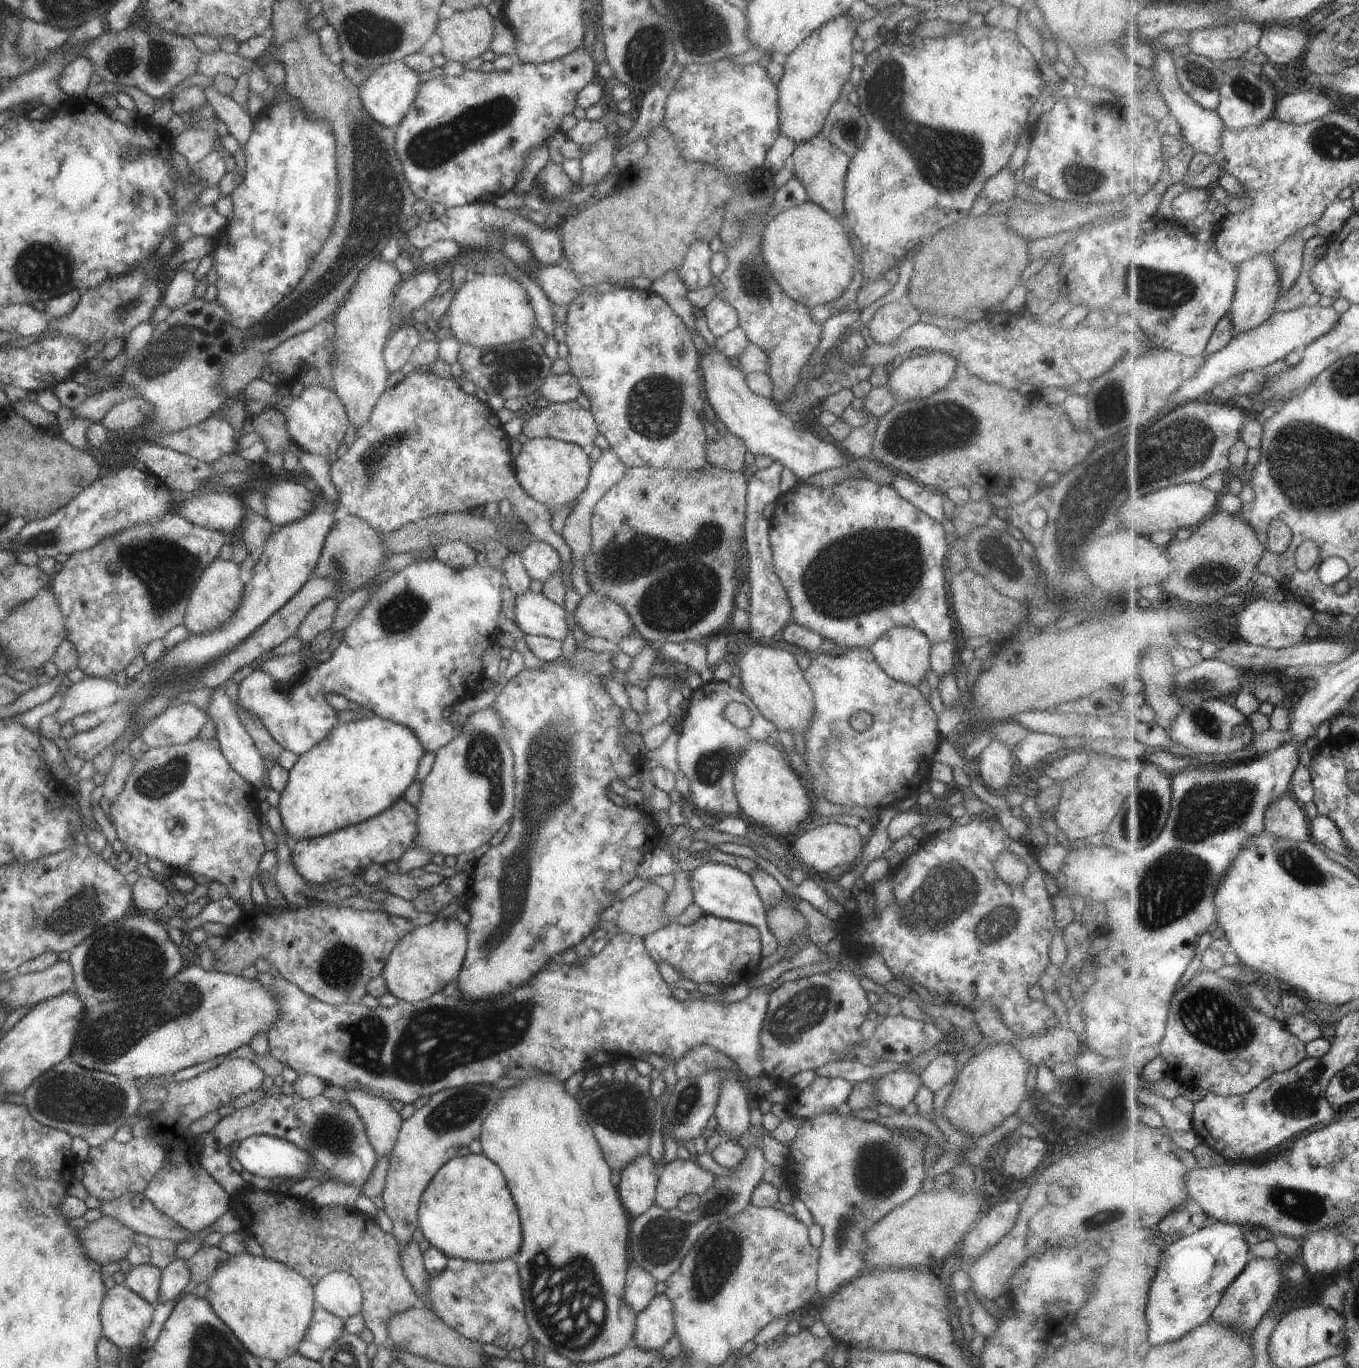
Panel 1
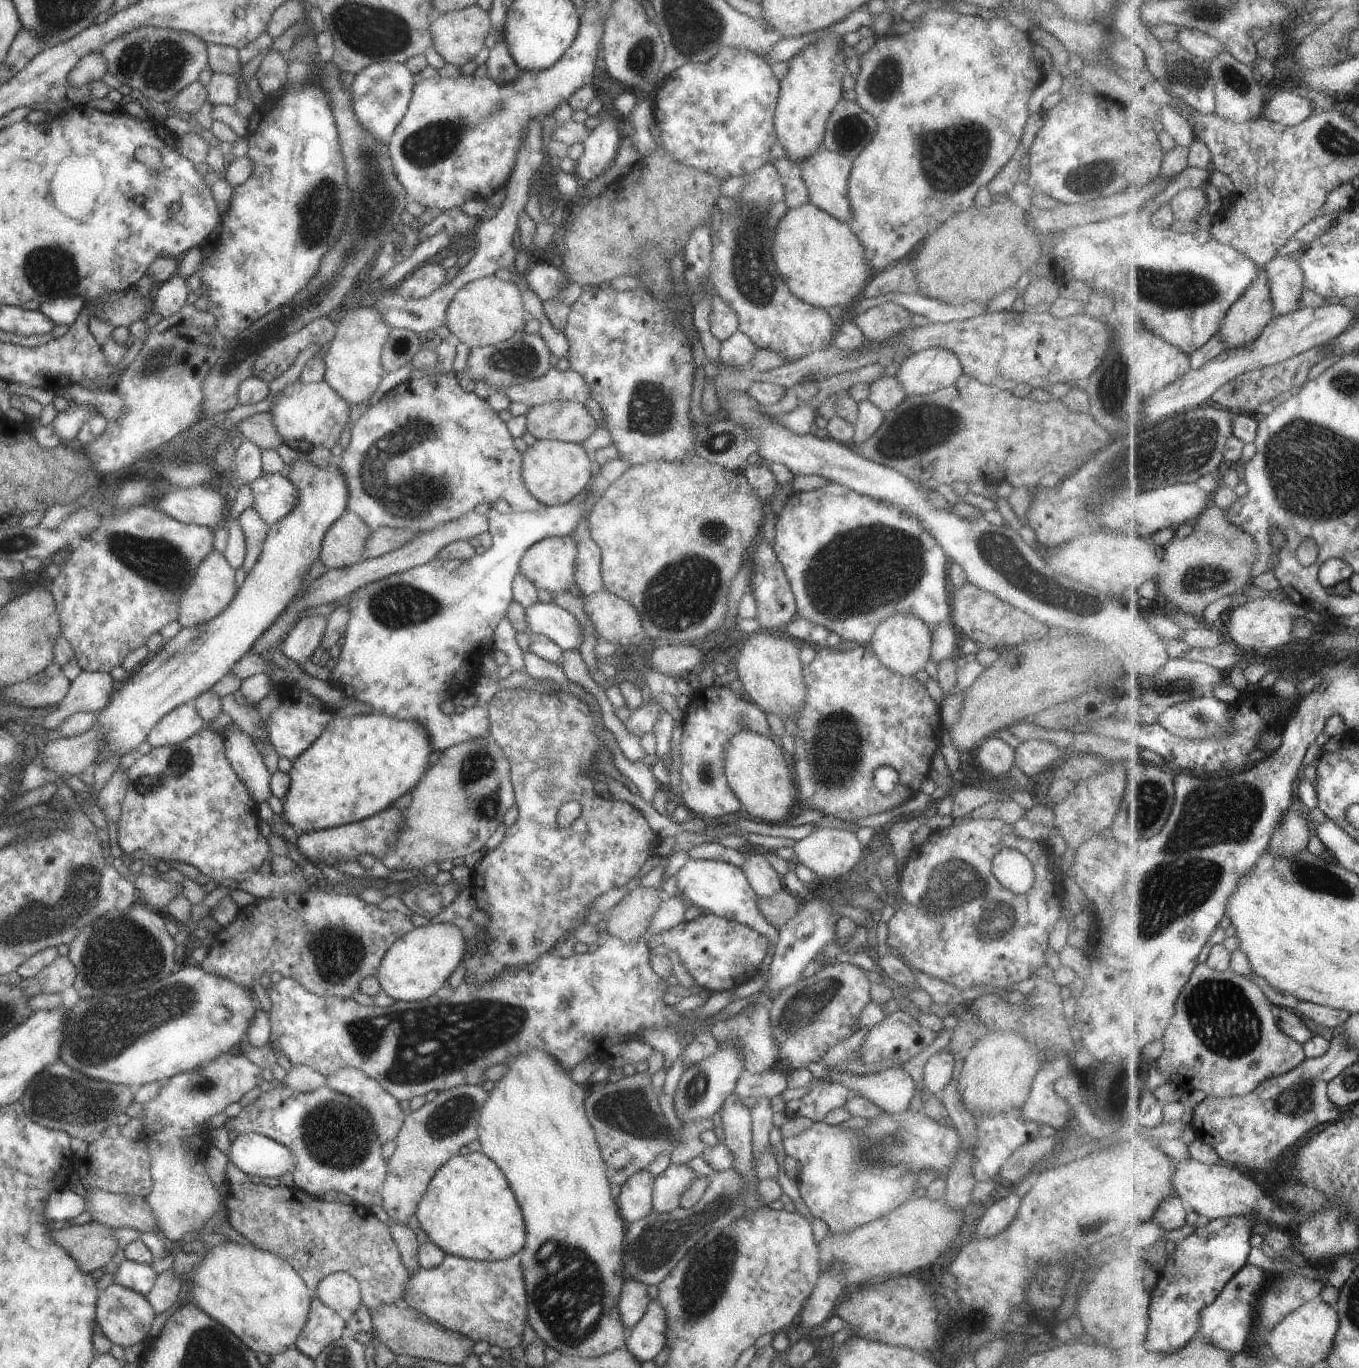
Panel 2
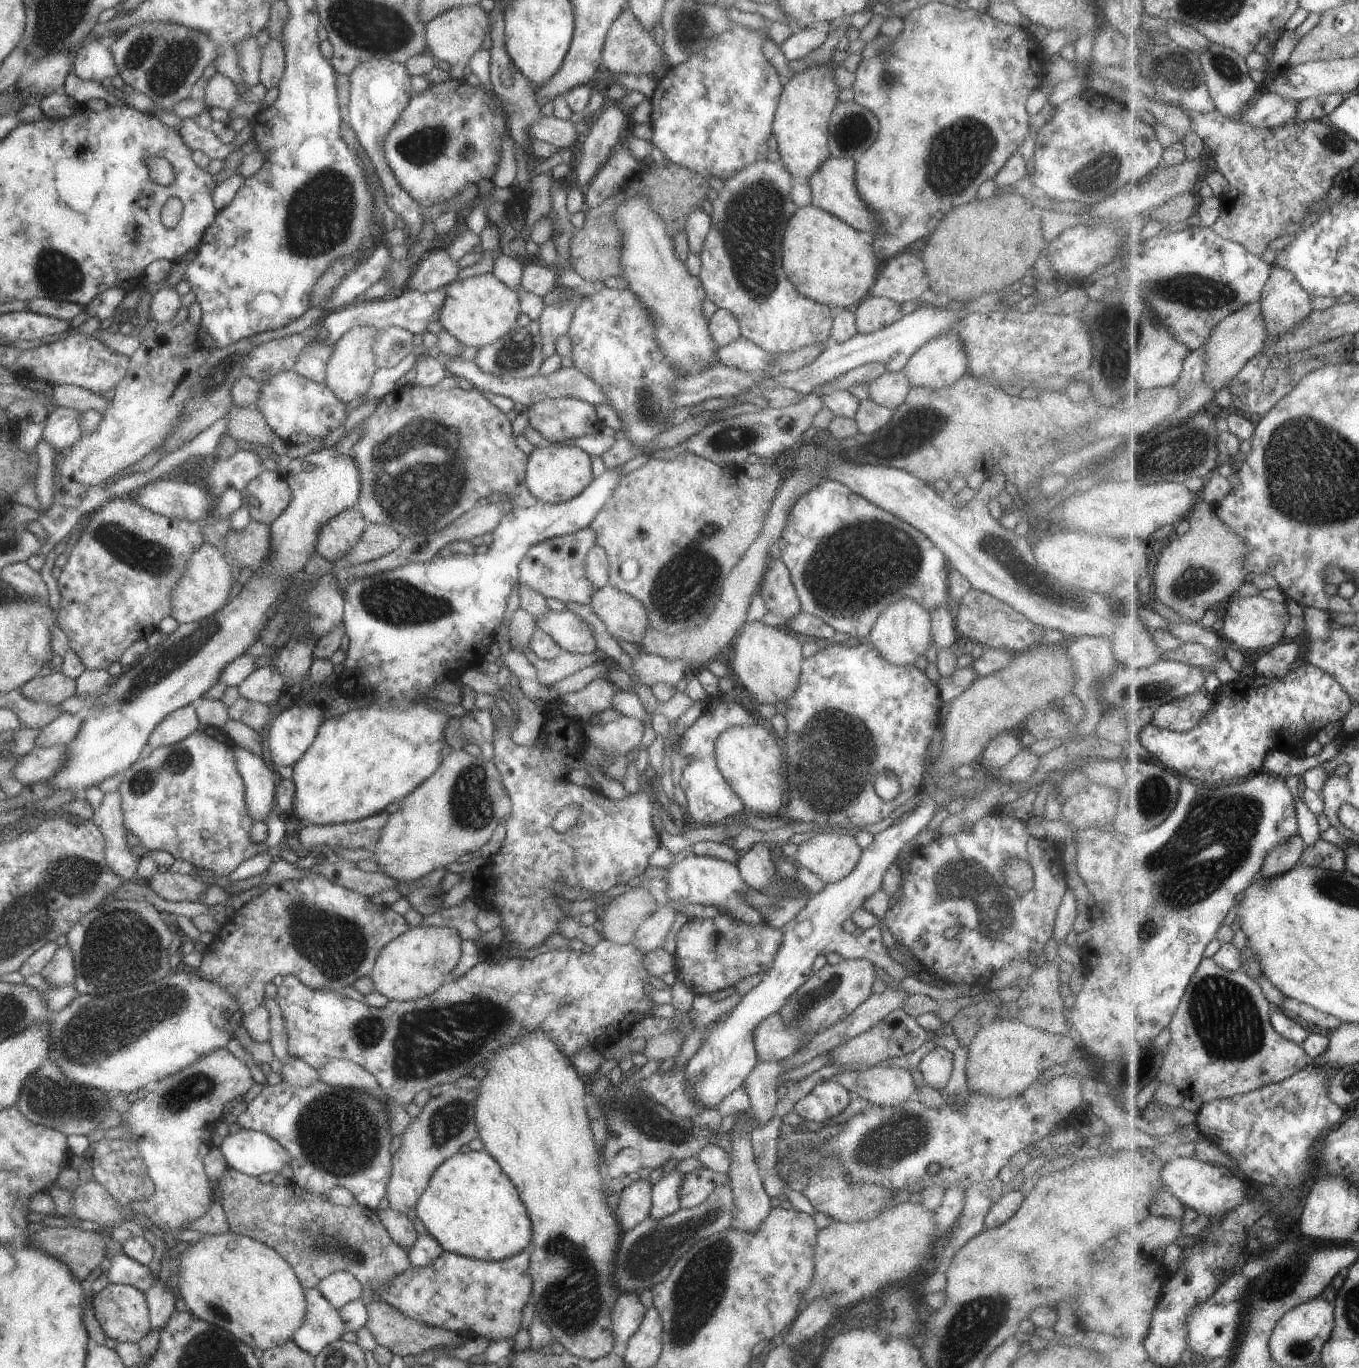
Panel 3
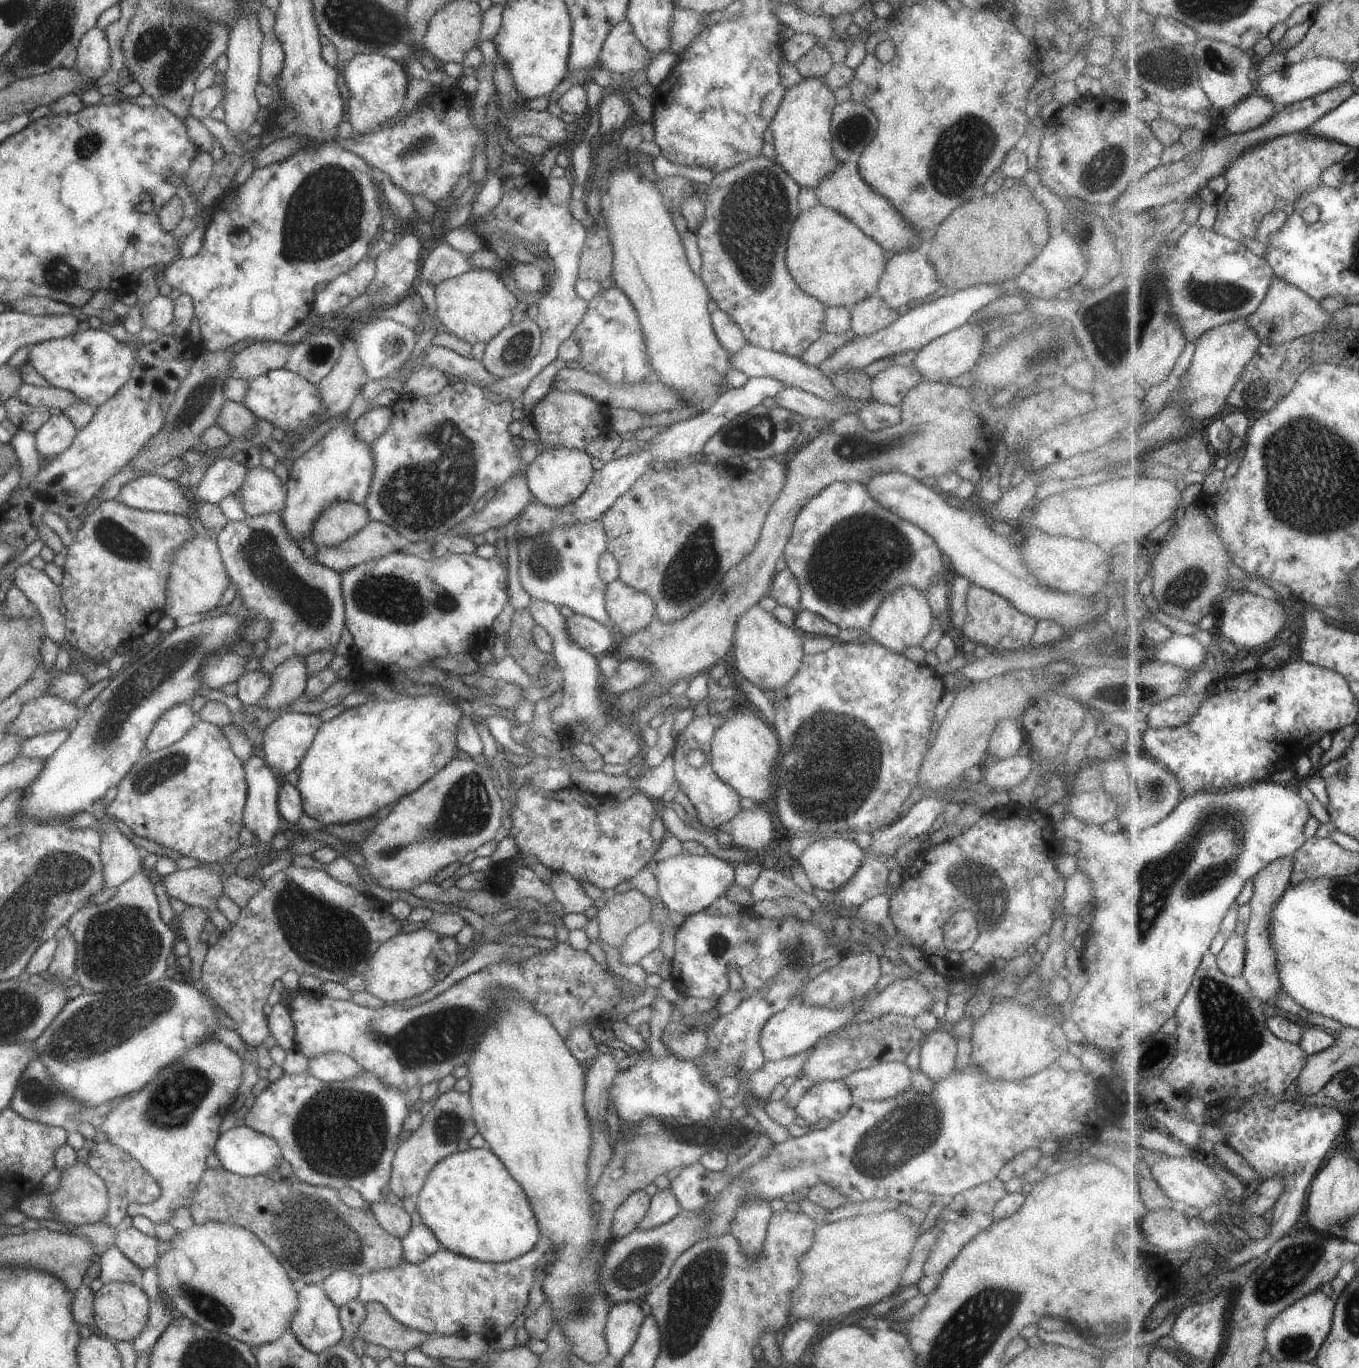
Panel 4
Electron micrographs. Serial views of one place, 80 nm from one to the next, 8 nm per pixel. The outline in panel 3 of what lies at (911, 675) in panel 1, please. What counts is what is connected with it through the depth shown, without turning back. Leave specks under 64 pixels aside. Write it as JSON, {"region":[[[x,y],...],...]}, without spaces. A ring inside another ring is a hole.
{"region":[[[893,598],[887,602],[886,609],[875,619],[865,640],[872,644],[887,662],[896,665],[913,665],[918,656],[924,655],[932,640],[930,614],[917,604],[917,601]]]}

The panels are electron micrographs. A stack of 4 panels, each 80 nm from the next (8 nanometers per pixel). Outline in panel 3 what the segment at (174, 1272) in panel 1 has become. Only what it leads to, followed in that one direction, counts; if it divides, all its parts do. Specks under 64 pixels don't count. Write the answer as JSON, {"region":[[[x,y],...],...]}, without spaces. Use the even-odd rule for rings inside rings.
{"region":[[[158,1280],[143,1293],[148,1308],[150,1330],[161,1328],[174,1311],[173,1304],[176,1300],[174,1290],[168,1289],[164,1282]]]}

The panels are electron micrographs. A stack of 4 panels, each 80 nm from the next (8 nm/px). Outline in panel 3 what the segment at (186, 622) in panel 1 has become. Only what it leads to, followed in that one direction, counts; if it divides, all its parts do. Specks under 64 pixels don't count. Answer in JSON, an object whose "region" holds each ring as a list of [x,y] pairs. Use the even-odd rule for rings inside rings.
{"region":[[[203,542],[193,550],[184,571],[170,592],[170,616],[178,624],[197,622],[215,614],[232,597],[232,570],[224,554],[215,545]]]}

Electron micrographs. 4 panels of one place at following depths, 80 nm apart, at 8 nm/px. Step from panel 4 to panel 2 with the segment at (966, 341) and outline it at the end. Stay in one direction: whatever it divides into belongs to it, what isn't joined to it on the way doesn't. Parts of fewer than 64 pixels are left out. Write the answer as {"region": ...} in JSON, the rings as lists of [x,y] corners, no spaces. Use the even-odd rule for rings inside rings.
{"region":[[[927,347],[905,357],[893,377],[905,395],[924,395],[948,387],[961,373],[952,352]]]}

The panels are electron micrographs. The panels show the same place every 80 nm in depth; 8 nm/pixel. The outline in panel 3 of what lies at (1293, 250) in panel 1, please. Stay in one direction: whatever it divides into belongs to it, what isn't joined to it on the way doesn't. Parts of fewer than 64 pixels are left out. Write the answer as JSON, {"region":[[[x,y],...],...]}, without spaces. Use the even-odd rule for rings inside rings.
{"region":[[[1279,263],[1271,264],[1271,274],[1261,302],[1268,326],[1268,336],[1286,334],[1313,311],[1311,295],[1302,287],[1295,273]]]}

